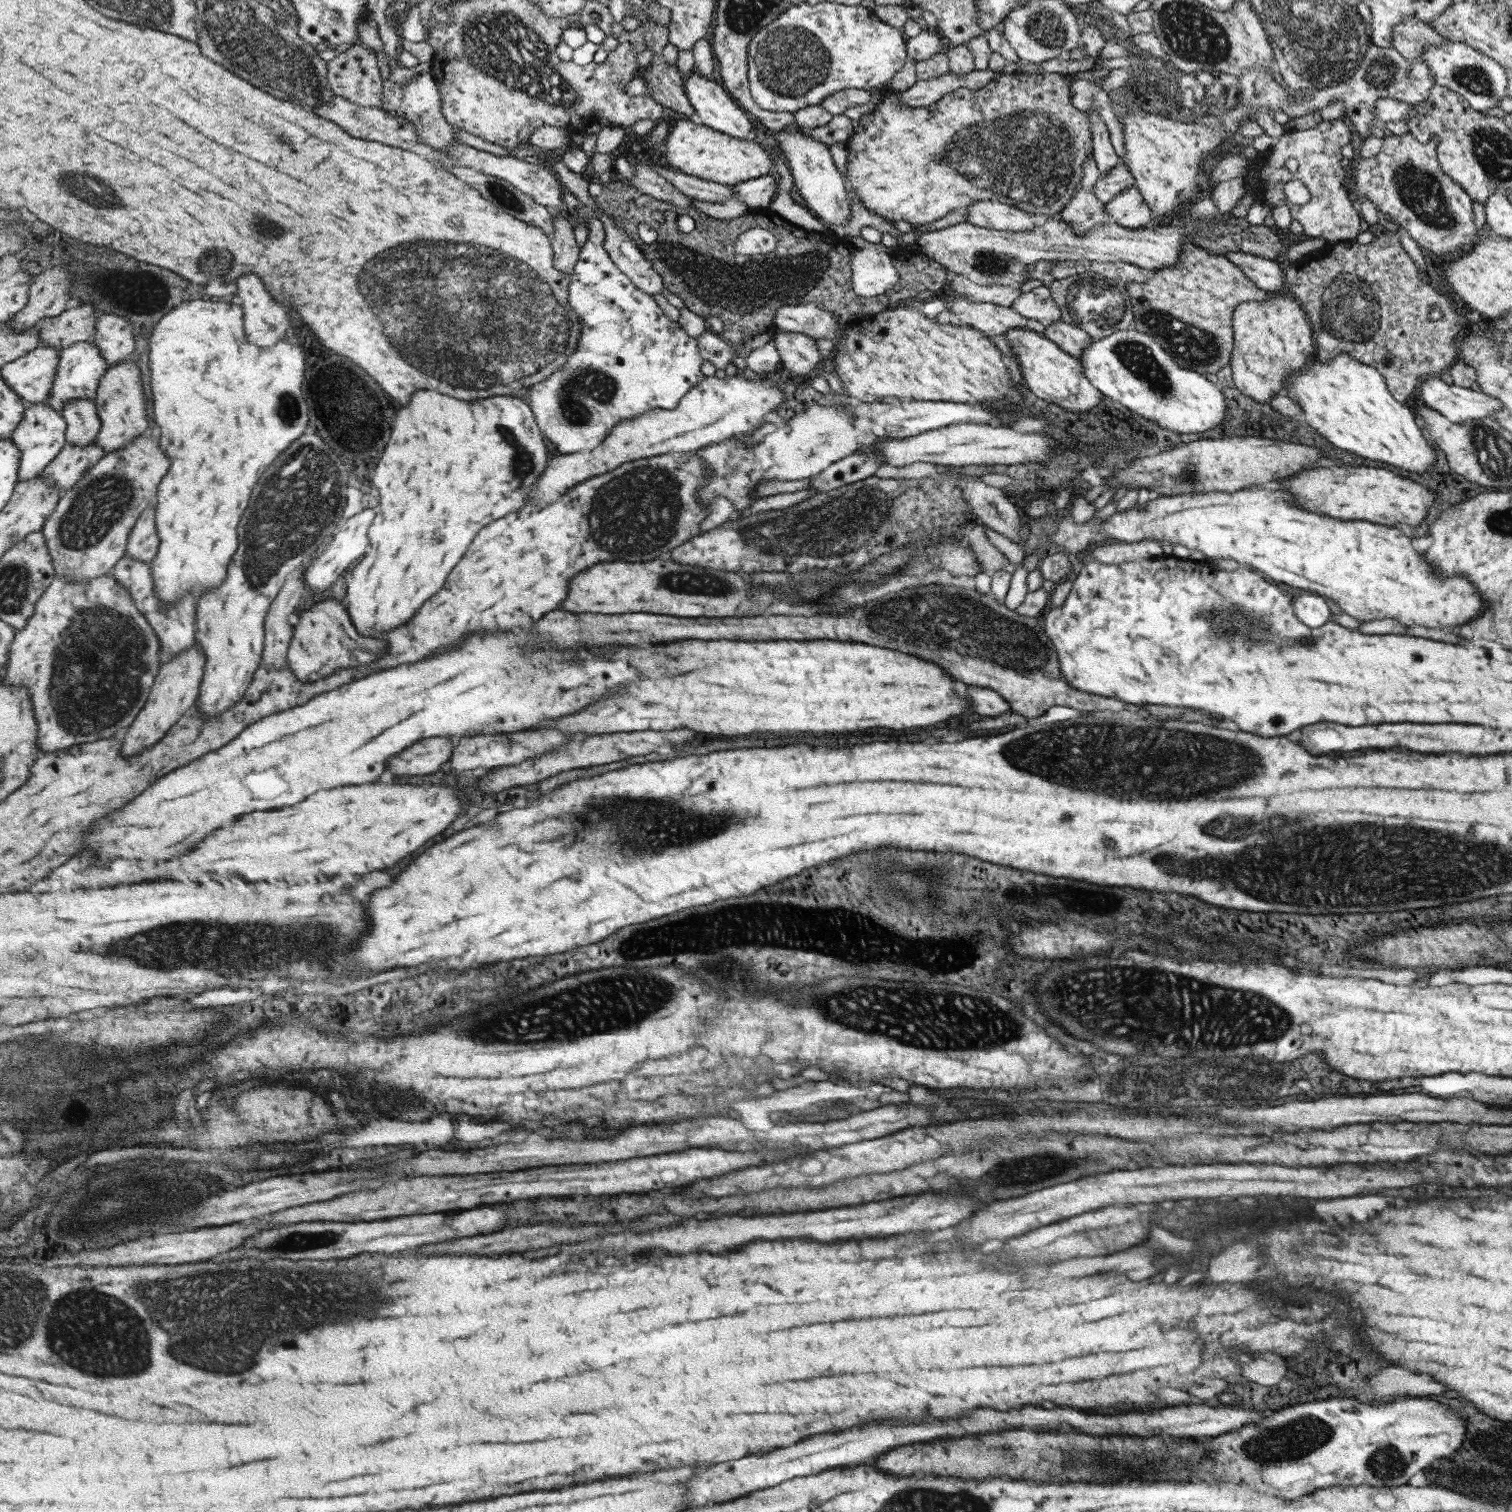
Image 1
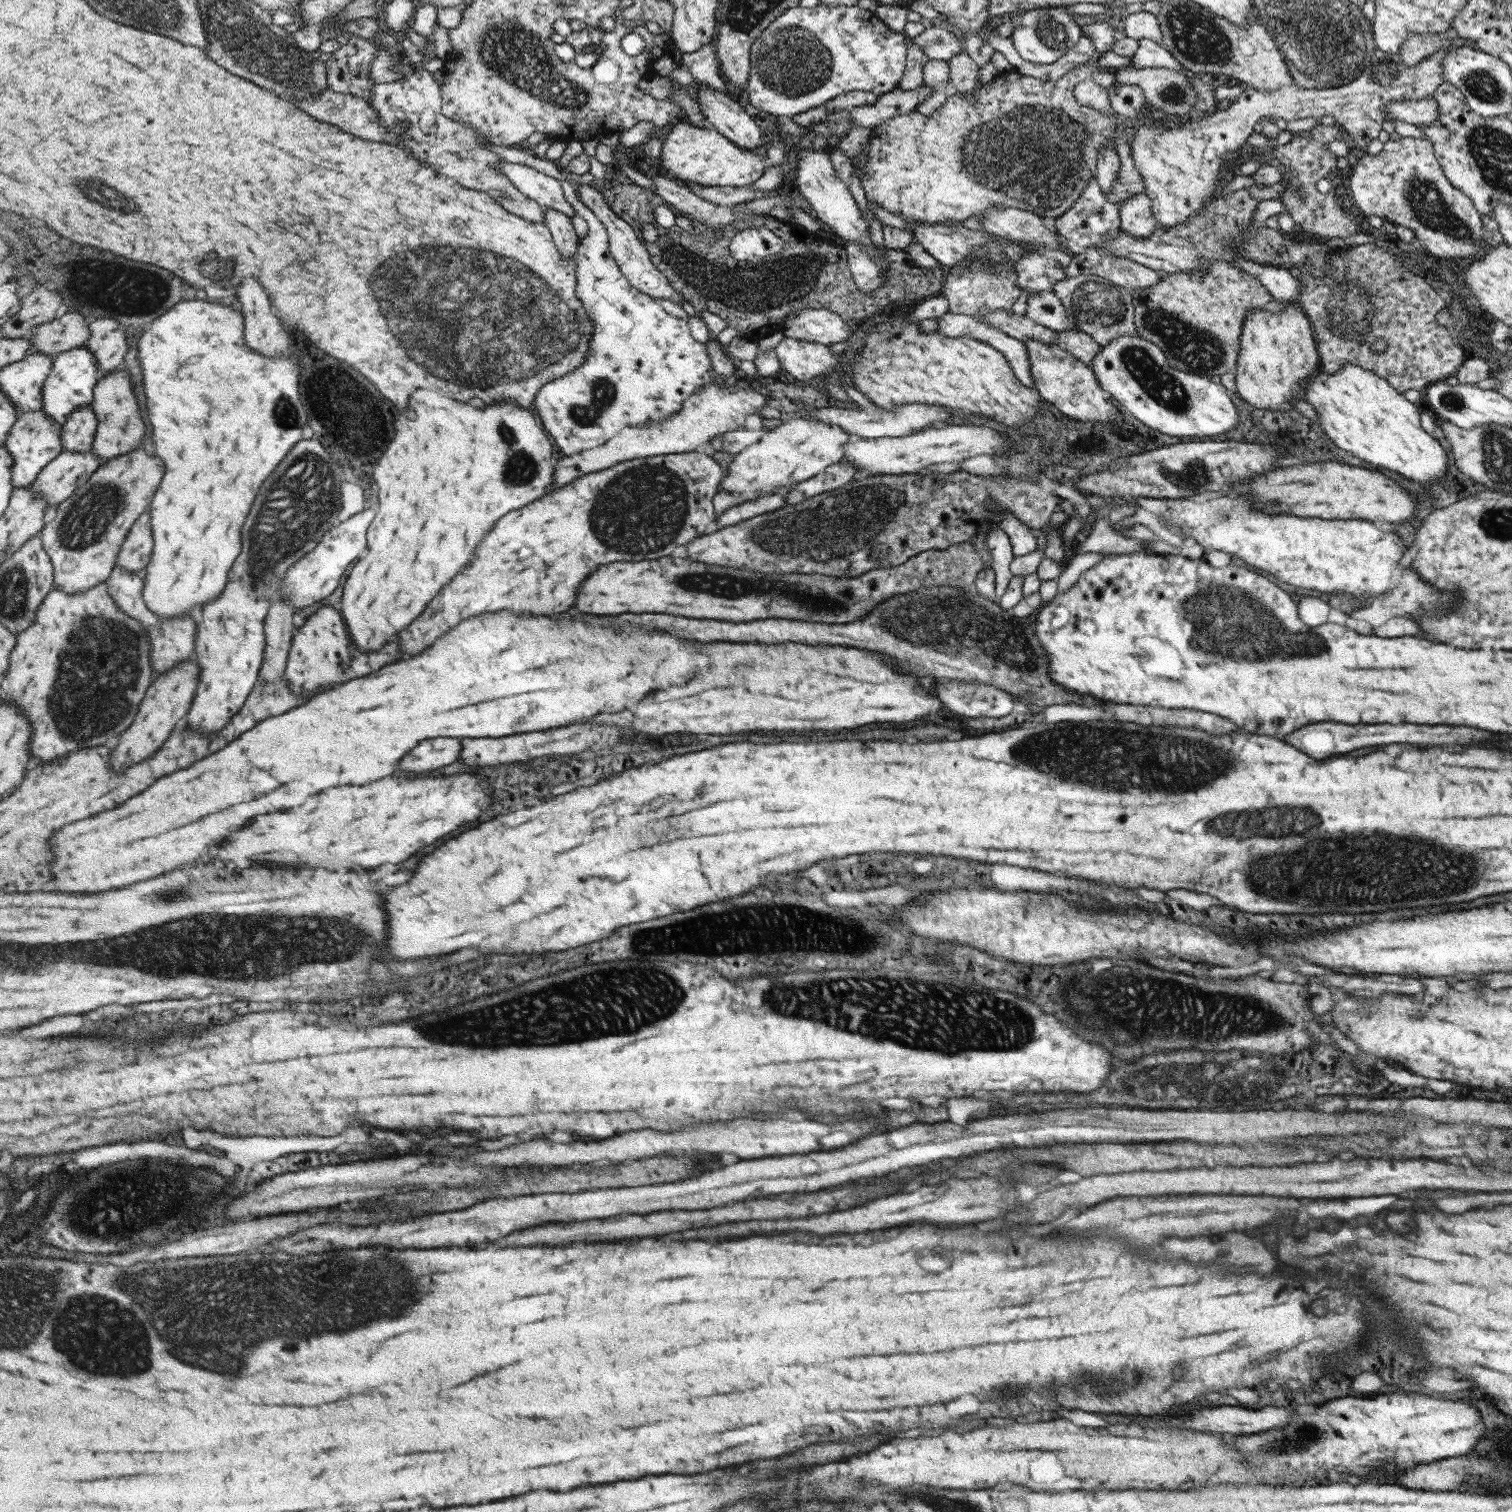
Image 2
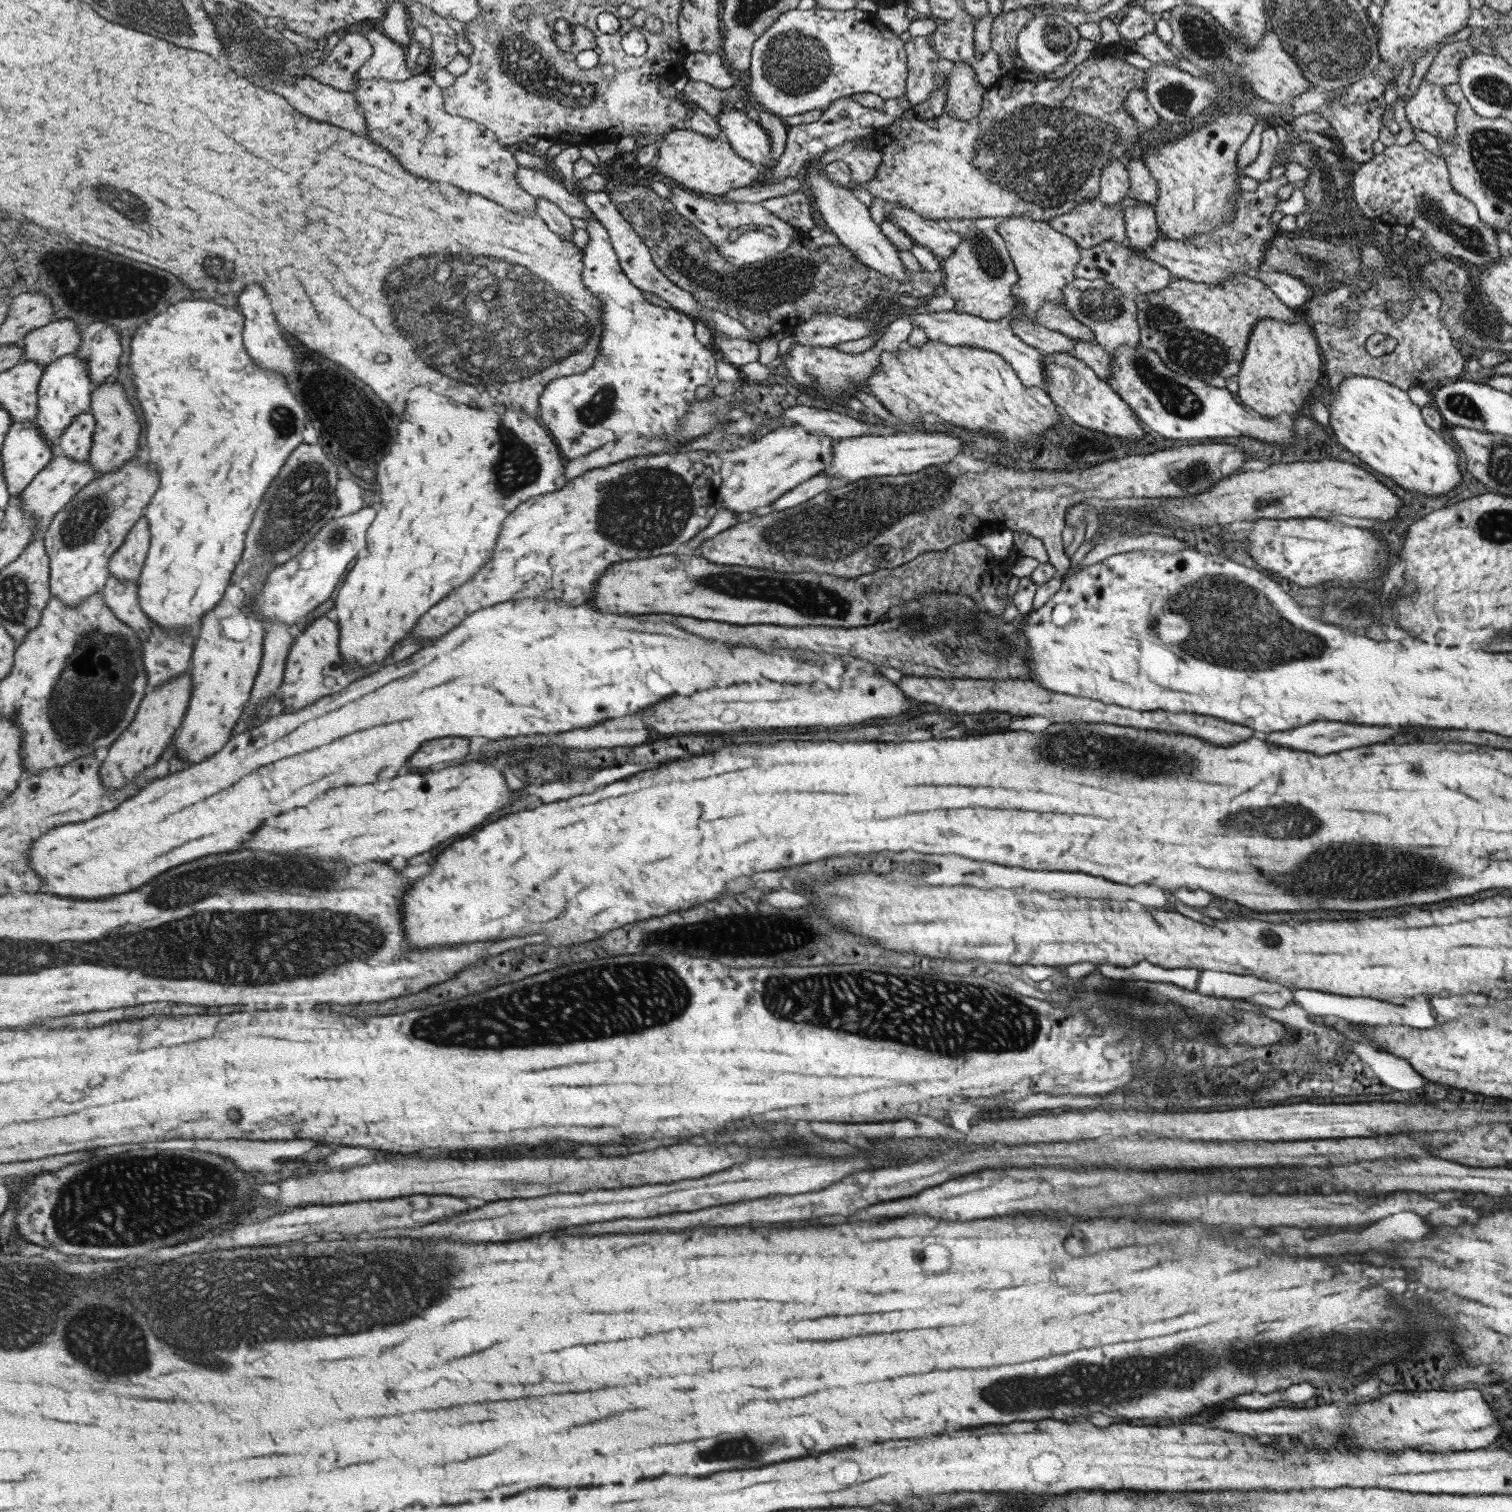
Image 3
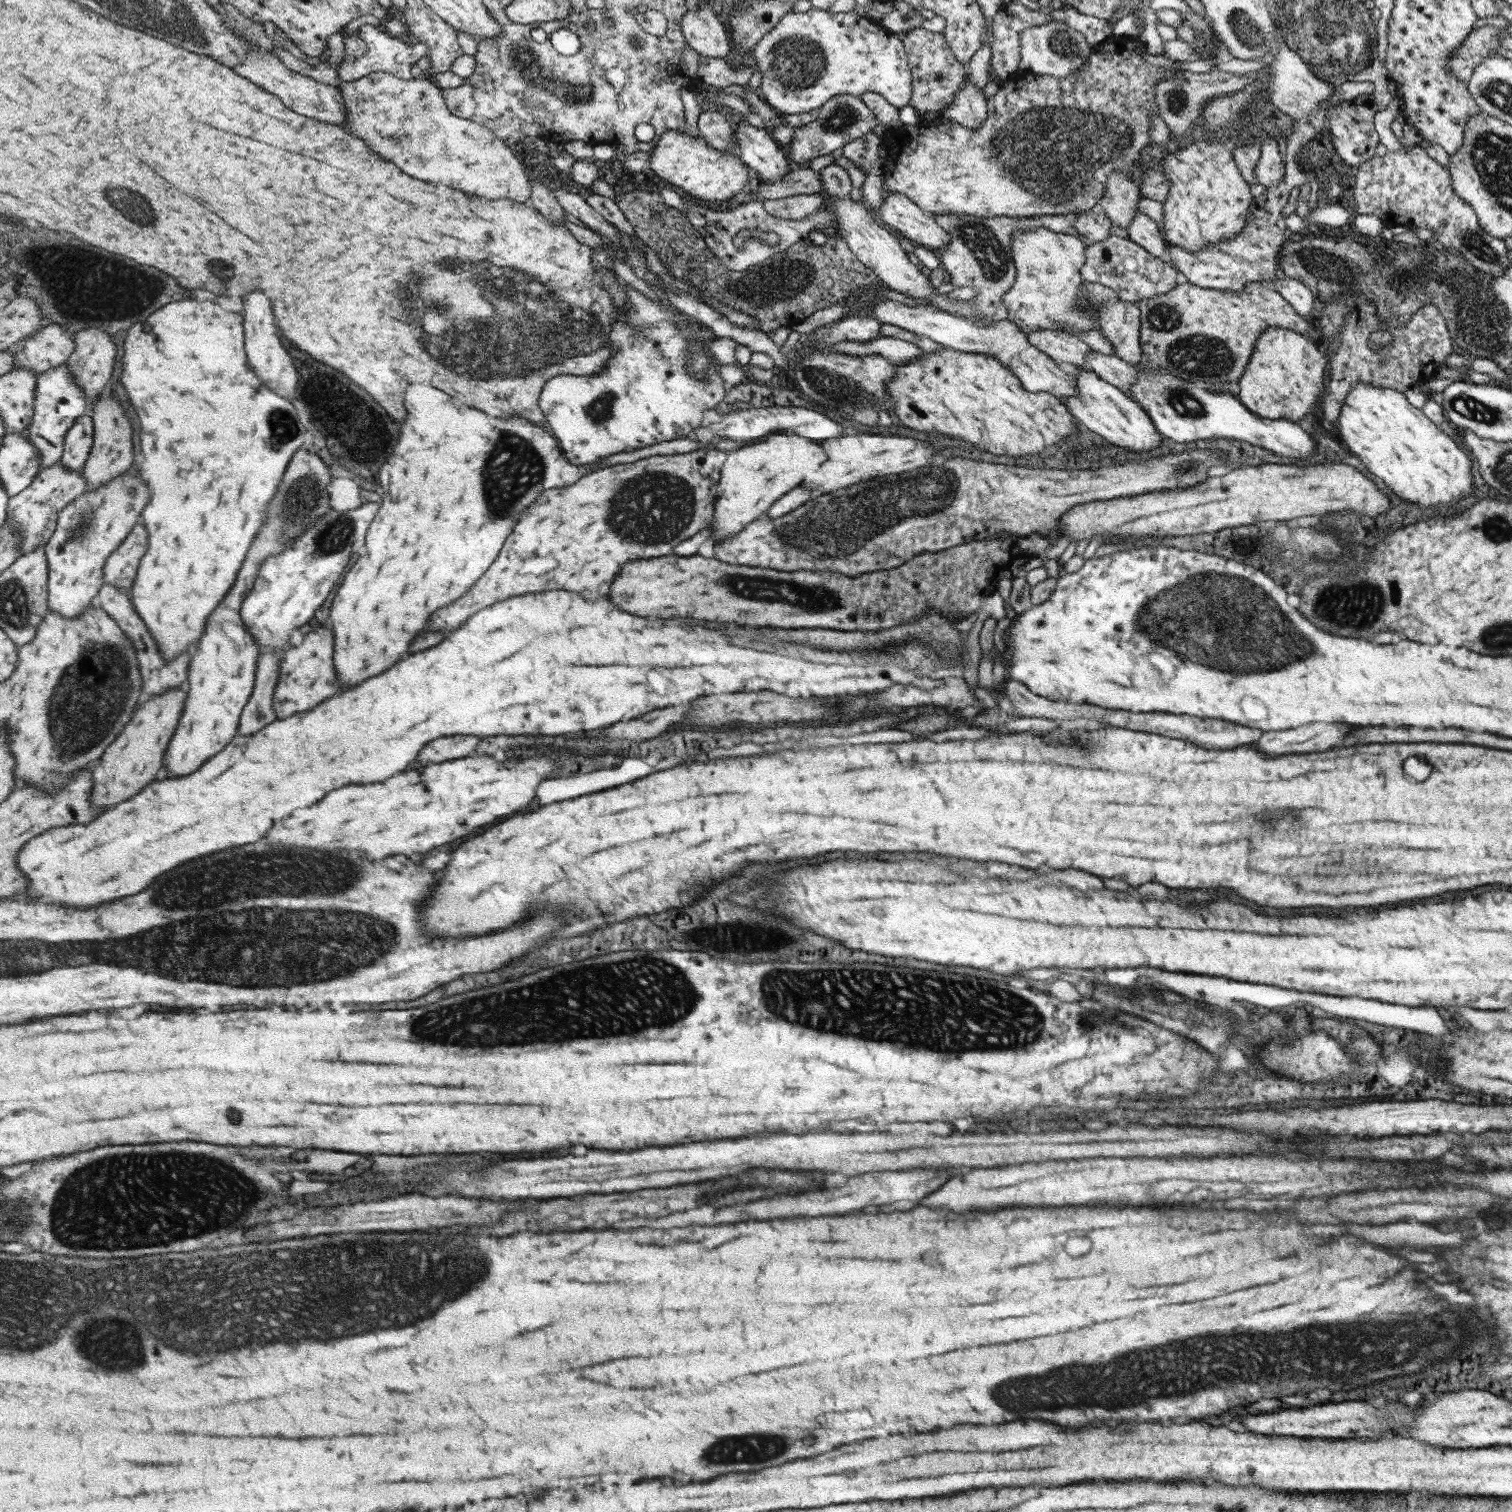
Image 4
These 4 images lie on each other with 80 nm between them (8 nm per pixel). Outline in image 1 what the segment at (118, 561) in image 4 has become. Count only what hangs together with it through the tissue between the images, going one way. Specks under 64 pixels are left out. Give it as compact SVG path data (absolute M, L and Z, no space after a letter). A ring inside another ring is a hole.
M155 508L144 510L129 537L127 556L144 563L155 560L161 542L155 516Z

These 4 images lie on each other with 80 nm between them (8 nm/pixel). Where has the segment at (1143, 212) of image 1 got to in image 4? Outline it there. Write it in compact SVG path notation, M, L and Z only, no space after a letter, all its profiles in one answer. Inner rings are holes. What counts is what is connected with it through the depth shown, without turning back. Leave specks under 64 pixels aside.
M1137 211L1132 214L1126 228L1126 238L1141 246L1154 257L1162 258L1165 255L1167 243L1163 234L1157 228L1157 224L1144 213Z

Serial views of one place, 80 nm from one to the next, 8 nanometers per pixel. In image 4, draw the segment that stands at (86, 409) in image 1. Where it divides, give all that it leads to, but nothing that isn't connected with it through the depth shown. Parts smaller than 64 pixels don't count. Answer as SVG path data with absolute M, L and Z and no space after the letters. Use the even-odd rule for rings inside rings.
M91 414L80 416L65 437L63 464L73 472L81 471L94 445L94 418Z

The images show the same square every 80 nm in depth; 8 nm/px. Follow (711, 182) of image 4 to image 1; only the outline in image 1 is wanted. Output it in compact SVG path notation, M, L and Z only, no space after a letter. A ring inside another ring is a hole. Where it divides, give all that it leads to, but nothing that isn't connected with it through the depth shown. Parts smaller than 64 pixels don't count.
M691 119L676 122L663 148L667 164L678 168L681 172L723 186L733 186L765 176L769 174L774 164L773 158L769 158L769 154L760 144L727 136Z

